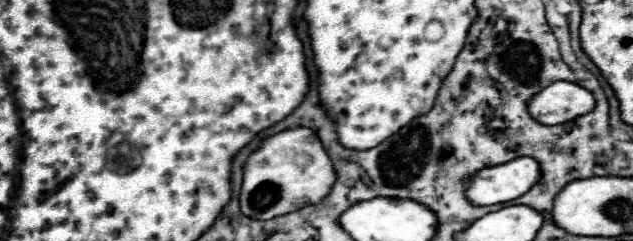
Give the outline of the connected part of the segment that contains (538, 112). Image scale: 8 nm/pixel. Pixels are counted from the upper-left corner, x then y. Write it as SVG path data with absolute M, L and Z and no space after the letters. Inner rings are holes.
M556 81L528 99L528 113L542 125L572 121L594 109L594 95L570 81Z

